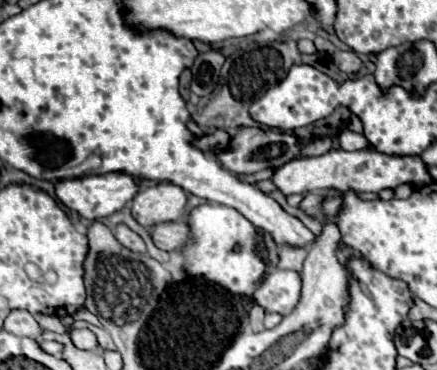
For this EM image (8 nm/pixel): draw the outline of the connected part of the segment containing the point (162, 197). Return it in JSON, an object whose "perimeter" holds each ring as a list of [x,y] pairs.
{"perimeter":[[[153,184],[139,190],[129,206],[133,218],[143,228],[149,228],[161,222],[179,220],[187,206],[187,194],[175,184]]]}

